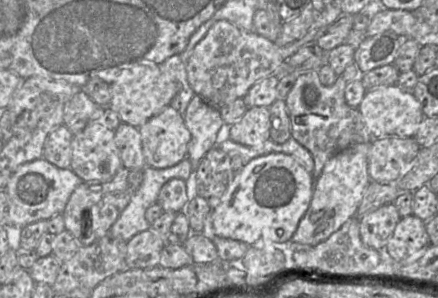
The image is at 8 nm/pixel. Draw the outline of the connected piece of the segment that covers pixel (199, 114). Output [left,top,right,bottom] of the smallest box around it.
[183,95,231,169]

